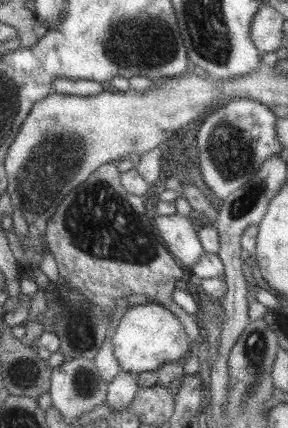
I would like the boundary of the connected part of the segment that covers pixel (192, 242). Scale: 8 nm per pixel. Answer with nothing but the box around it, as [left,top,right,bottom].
[153,212,204,268]

